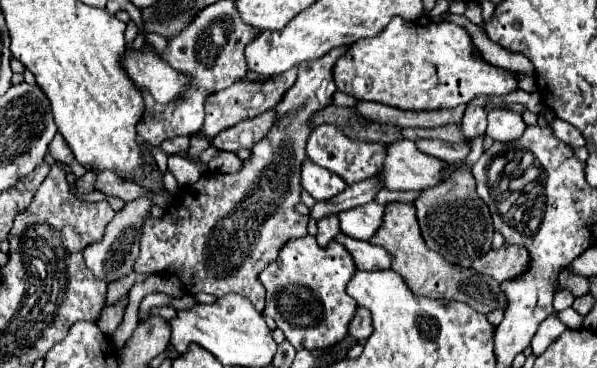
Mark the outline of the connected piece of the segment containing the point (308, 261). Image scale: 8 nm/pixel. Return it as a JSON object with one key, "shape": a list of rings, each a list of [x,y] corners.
{"shape":[[[314,236],[290,240],[280,250],[278,260],[260,274],[266,286],[264,314],[274,318],[276,326],[296,350],[336,346],[348,336],[348,326],[358,306],[346,292],[346,284],[352,280],[354,272],[354,258],[342,244],[330,242],[328,248],[320,248]]]}

